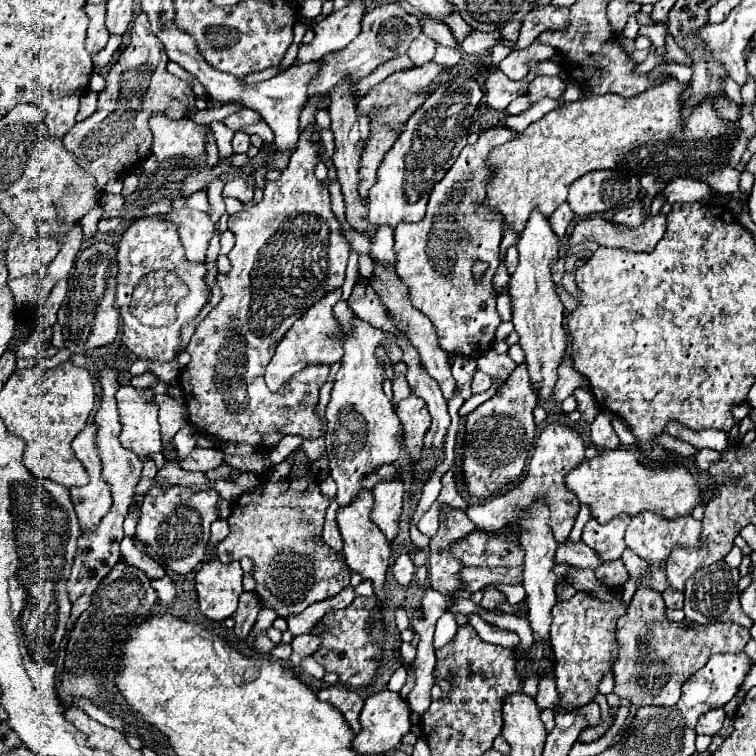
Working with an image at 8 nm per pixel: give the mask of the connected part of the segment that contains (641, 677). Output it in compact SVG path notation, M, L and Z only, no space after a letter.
M640 584L626 616L618 620L618 660L614 664L614 692L630 698L634 706L674 706L680 700L680 688L686 678L698 672L712 654L740 652L750 640L750 632L734 622L694 624L690 620L668 622L664 618L664 600L660 592Z

